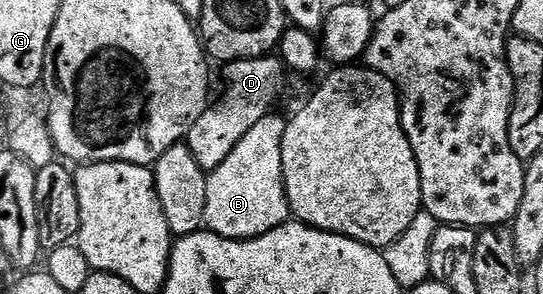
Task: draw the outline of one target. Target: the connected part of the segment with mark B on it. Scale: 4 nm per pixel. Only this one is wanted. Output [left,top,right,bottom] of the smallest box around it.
[205,113,291,239]

